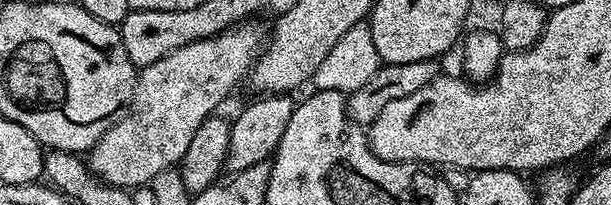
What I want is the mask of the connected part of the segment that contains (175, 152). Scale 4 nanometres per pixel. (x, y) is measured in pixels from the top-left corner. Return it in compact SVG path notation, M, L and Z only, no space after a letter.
M251 19L214 37L188 43L172 51L172 55L164 55L164 59L156 59L156 63L141 69L128 112L89 150L88 164L92 172L109 185L137 187L149 186L154 177L160 175L160 171L175 168L188 150L188 143L196 134L196 129L212 116L217 110L214 108L241 81L243 84L247 80L250 70L254 68L254 62L264 45L264 33L262 37L258 23Z

